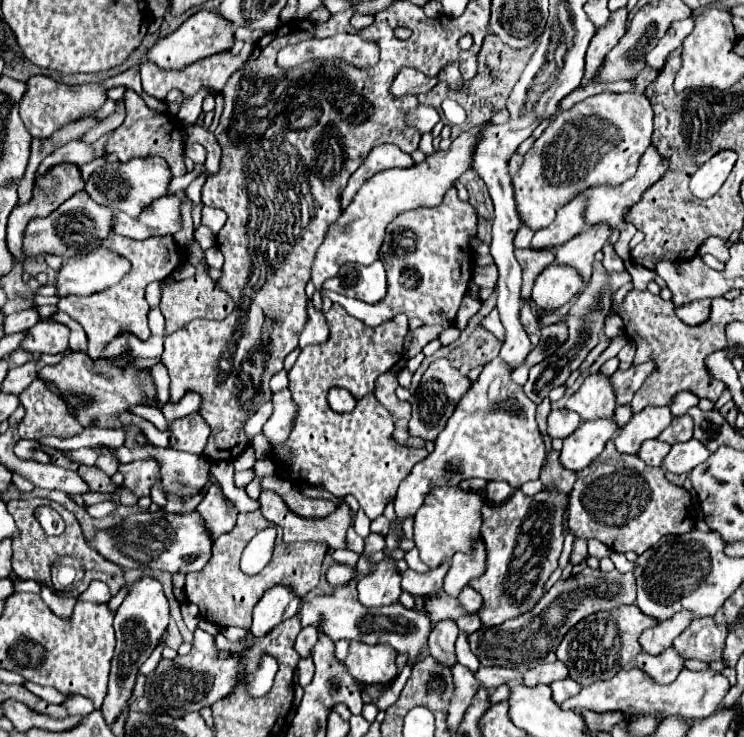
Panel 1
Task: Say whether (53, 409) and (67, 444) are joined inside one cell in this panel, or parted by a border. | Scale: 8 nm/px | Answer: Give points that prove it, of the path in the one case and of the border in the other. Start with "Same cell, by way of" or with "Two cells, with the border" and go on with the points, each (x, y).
Two cells, with the border (38, 440), (39, 438), (44, 438), (47, 436), (56, 436), (59, 438), (72, 438), (73, 436), (80, 434), (83, 431), (84, 427)

